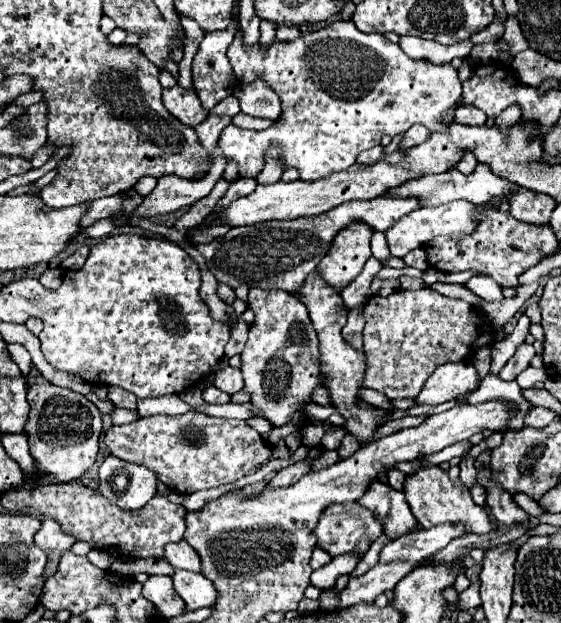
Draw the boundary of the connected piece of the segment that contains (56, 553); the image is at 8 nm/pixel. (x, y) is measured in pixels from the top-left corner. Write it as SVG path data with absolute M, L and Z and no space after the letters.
M48 518L42 522L42 528L40 528L40 532L36 534L34 540L36 540L36 546L40 550L44 550L46 556L48 556L48 564L46 564L46 570L44 570L44 578L56 574L62 554L66 550L70 550L72 544L76 542L76 540L72 540L72 536L60 532L60 526L54 520L48 520Z

